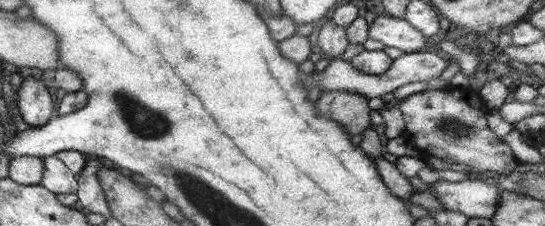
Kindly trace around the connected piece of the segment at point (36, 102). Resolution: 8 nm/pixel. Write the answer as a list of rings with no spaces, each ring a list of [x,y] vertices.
[[[27,76],[19,86],[17,106],[24,121],[29,127],[40,127],[48,123],[55,109],[44,81]]]

